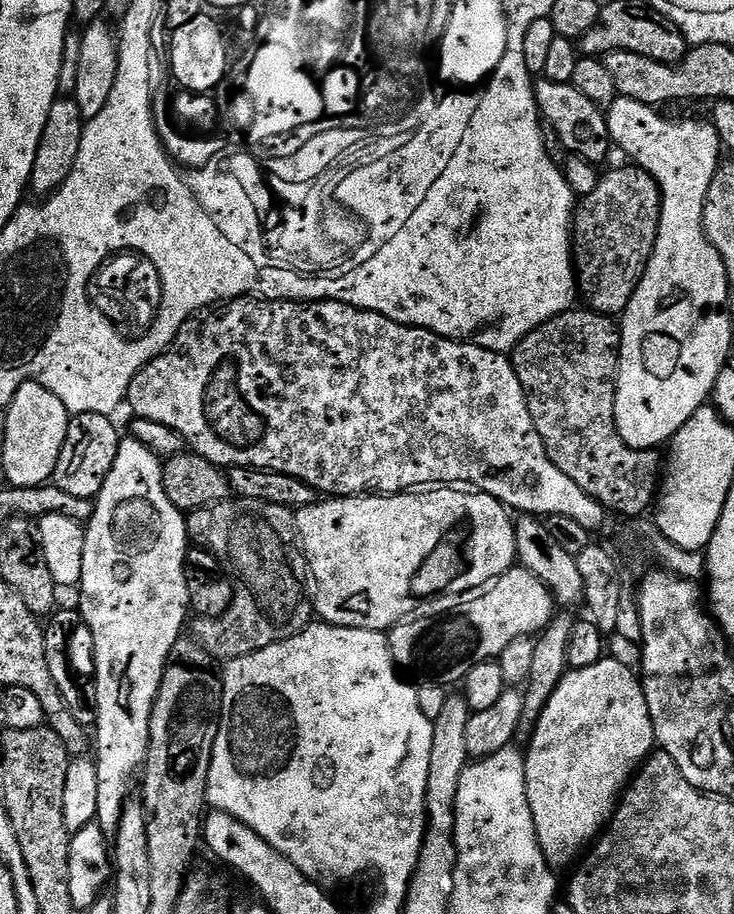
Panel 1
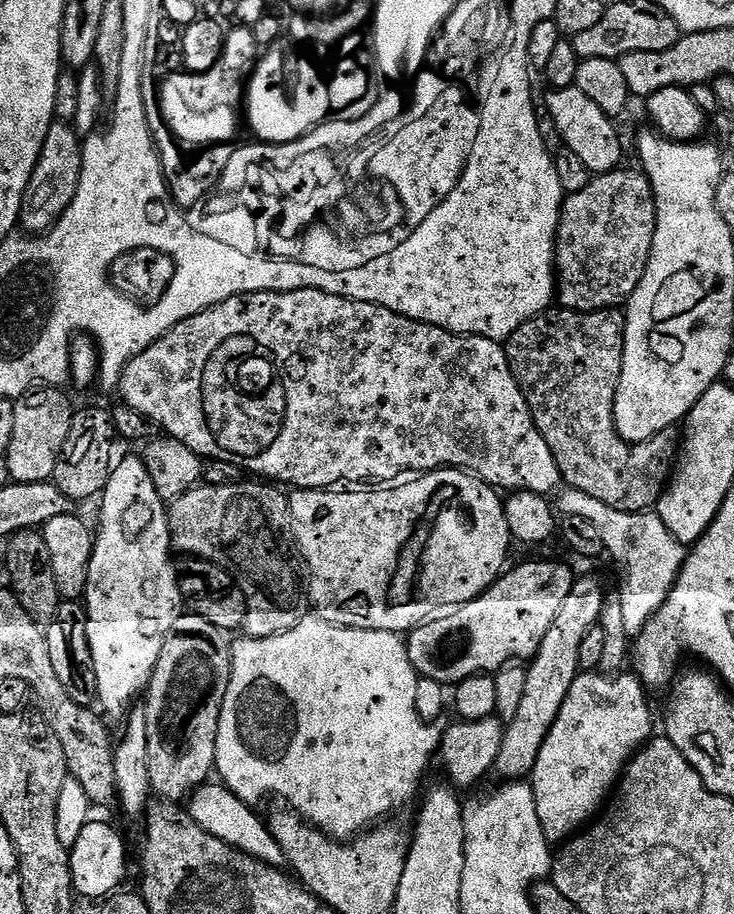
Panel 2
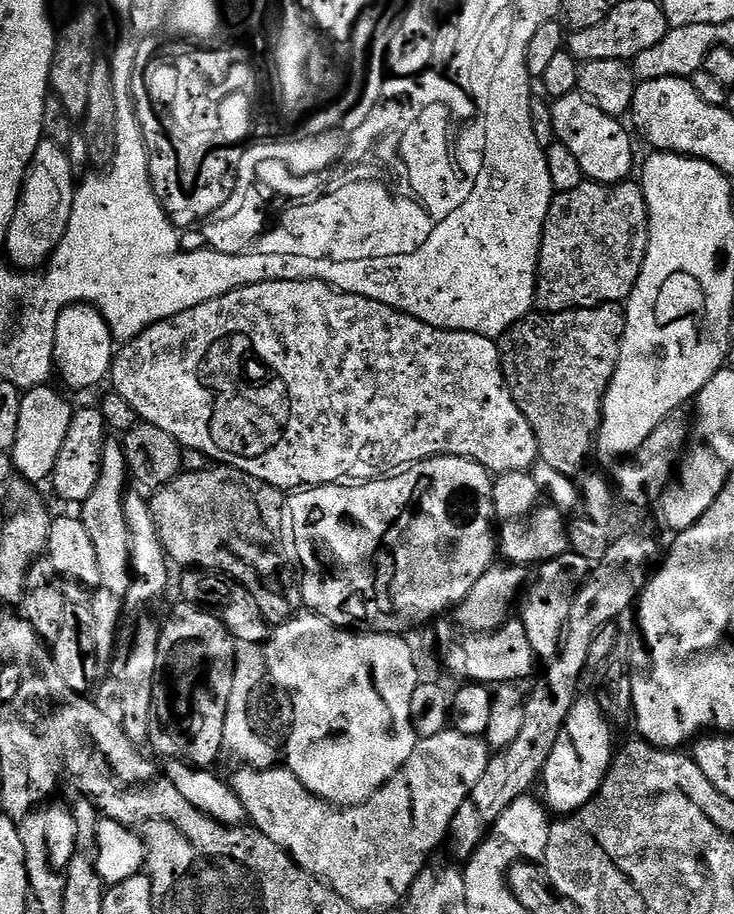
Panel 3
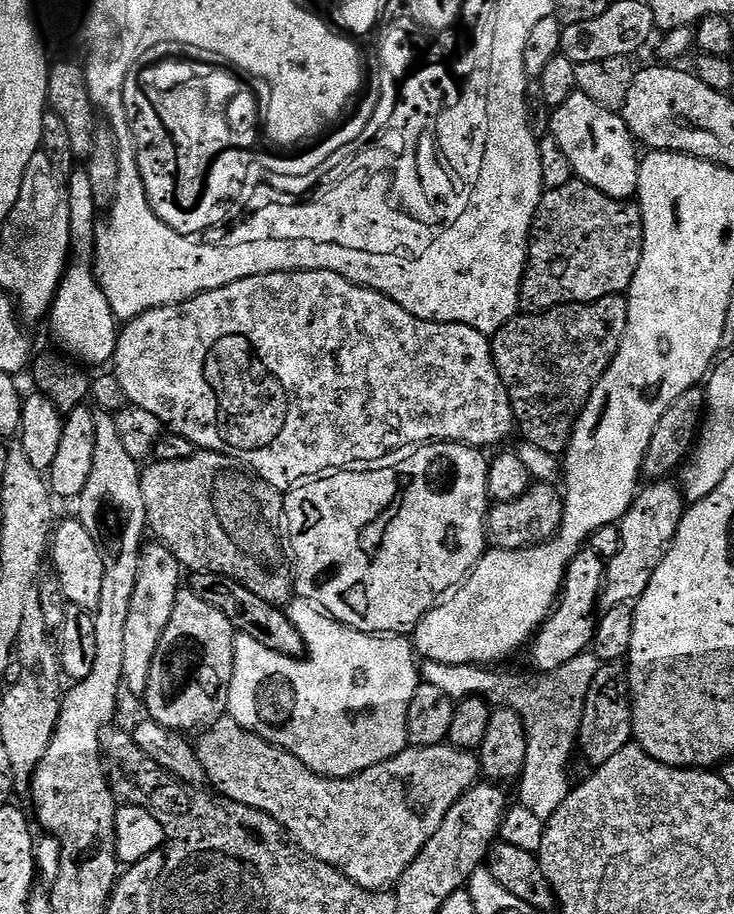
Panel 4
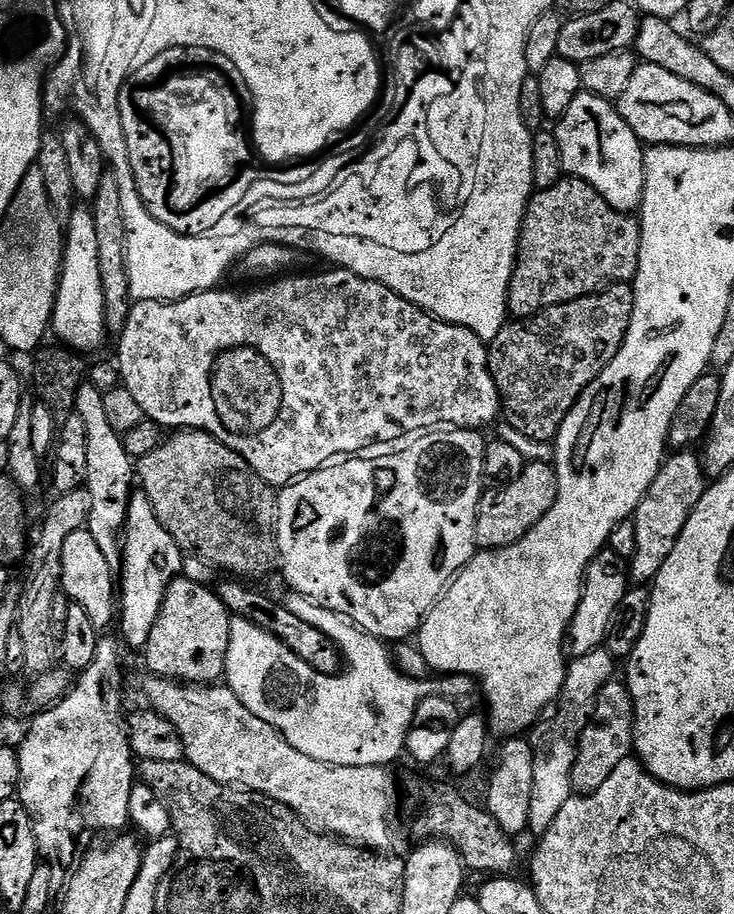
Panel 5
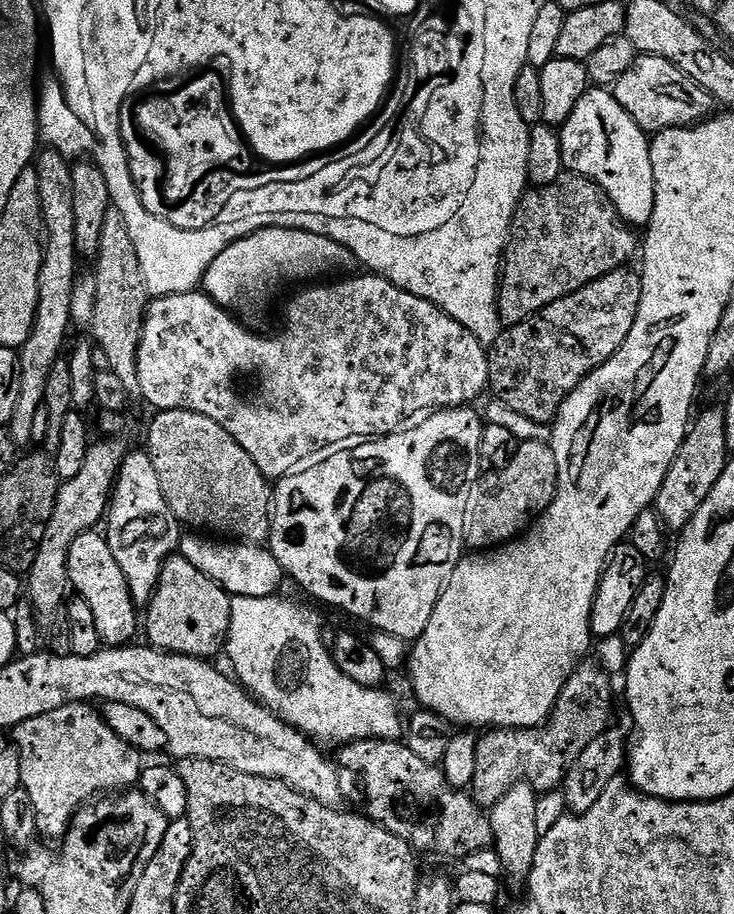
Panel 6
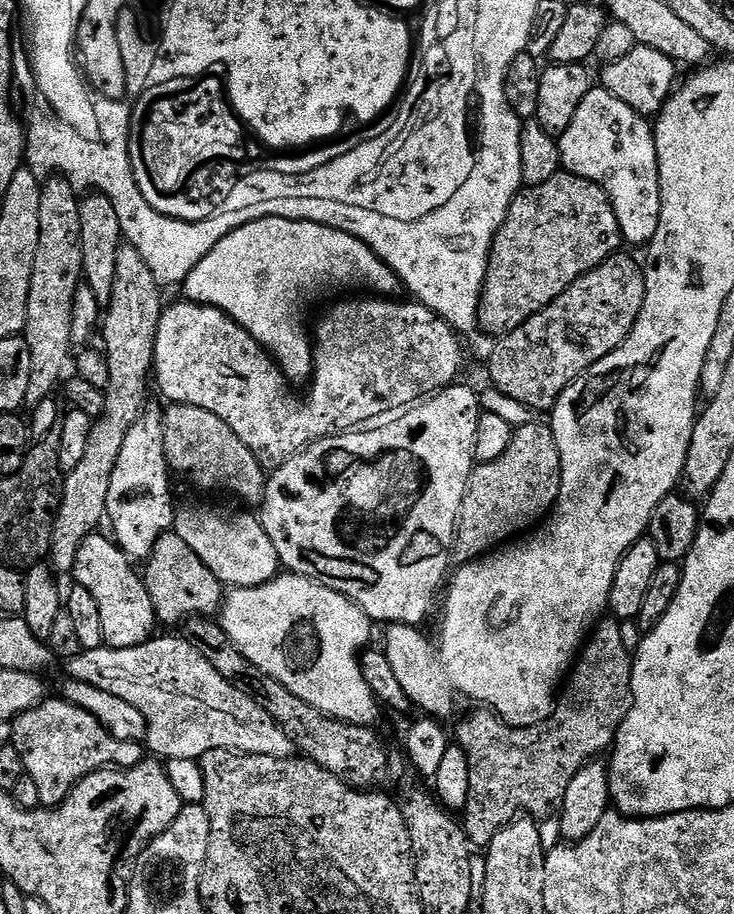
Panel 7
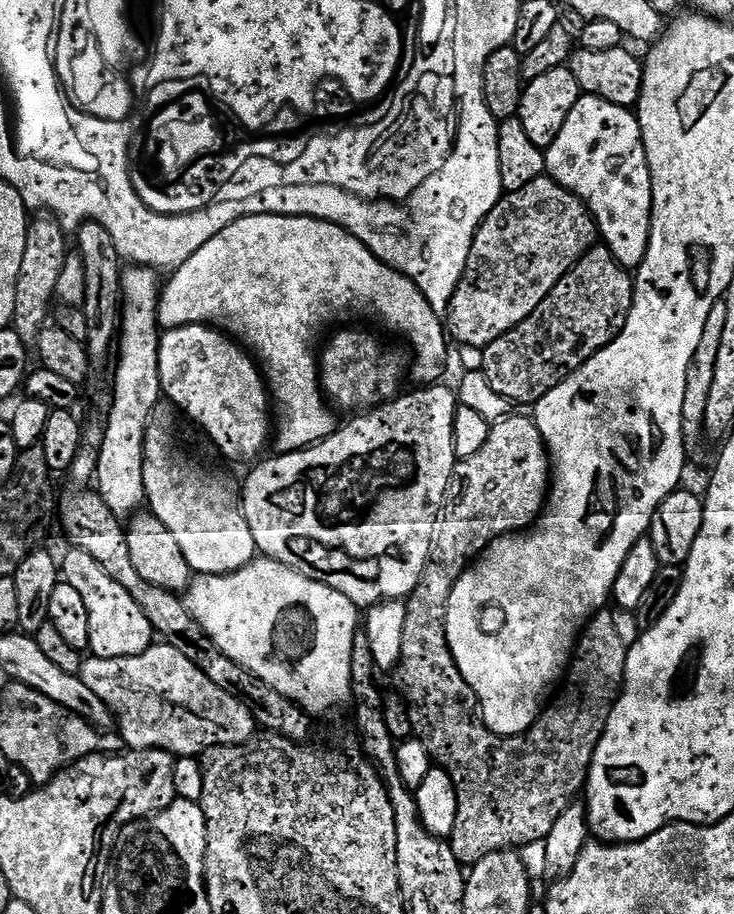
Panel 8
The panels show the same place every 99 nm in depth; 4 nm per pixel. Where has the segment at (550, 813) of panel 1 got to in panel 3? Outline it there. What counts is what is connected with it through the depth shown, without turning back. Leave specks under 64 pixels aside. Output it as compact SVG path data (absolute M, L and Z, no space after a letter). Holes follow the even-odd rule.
M577 695L574 706L558 734L558 742L554 742L554 750L550 750L550 758L546 758L544 767L542 800L553 813L577 812L596 797L618 748L618 743L616 744L615 738L612 737L612 728L613 721L605 716L595 695Z

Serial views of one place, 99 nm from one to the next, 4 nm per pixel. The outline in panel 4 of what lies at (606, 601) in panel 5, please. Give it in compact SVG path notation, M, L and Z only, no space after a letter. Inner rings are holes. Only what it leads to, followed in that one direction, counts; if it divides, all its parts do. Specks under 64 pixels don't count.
M591 546L581 550L570 562L556 607L530 641L533 664L531 667L537 673L552 673L570 659L577 658L591 649L596 633L598 609L601 607L600 594L604 591L605 567L606 562Z

